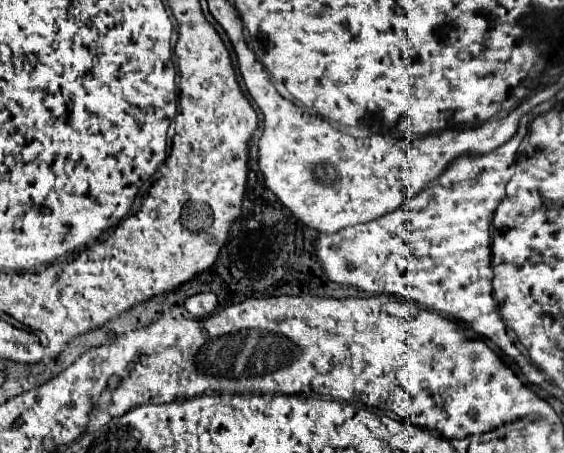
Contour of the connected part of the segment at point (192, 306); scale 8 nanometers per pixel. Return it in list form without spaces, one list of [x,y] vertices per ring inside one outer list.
[[[197,293],[197,295],[185,299],[187,311],[189,311],[193,317],[197,317],[197,319],[211,315],[213,309],[215,309],[215,305],[217,305],[217,297],[215,297],[213,293]]]

